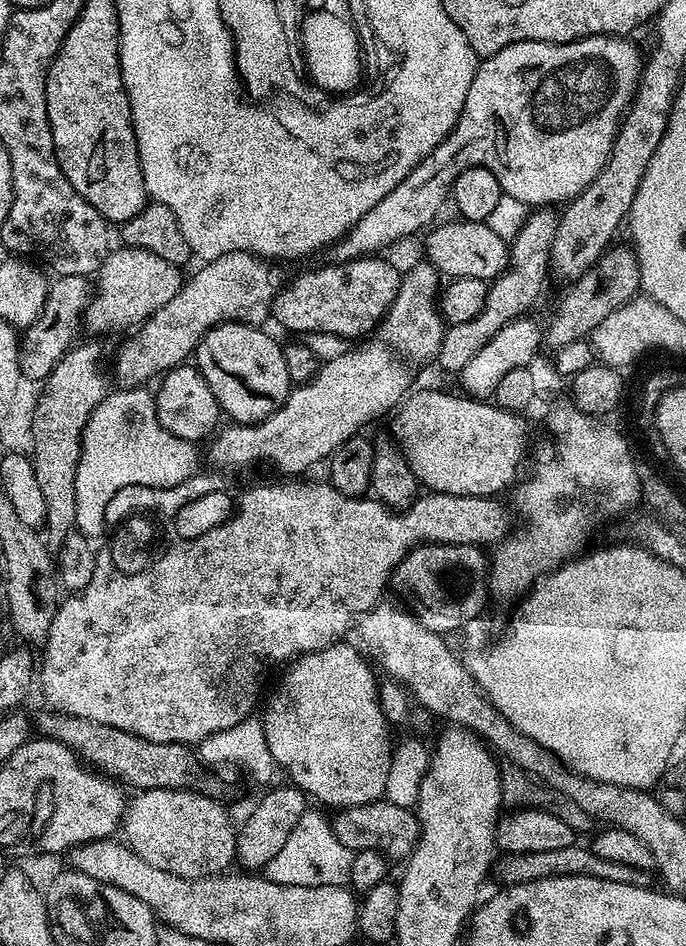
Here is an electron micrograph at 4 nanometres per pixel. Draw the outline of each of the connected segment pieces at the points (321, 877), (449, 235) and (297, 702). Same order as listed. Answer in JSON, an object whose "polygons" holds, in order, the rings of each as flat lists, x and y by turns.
{"polygons":[[[305,810,302,818,298,818,298,826,290,833,290,838,286,838,282,850,270,858,262,872,270,882,286,886,347,885,352,875,353,855,352,849,342,846,342,842,332,833,327,815,324,817,320,812]],[[456,218,453,224,439,224,437,223,423,239,425,238,424,252,428,255,425,256,427,263,435,266,441,277,457,280,478,278,491,282,506,271,510,255,509,241,494,234,487,222]],[[337,642,331,648,295,657,287,665,288,673,281,678,262,715,266,746,270,746,273,761,288,771,292,779,289,781,301,792,329,804,332,810,362,806,381,799,392,761,394,740,388,737,390,721,380,705,378,679,372,673,373,665,365,659,361,649,356,648,351,648,348,642]]]}

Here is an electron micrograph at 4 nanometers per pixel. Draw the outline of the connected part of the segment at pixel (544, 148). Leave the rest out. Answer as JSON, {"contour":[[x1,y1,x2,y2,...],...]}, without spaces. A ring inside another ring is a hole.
{"contour":[[588,36,573,44,518,42,498,50,498,54,483,57,466,94,466,102,460,105,460,117,452,133,439,141,410,174,398,180,382,202,366,210,358,223,331,245,331,259,336,262,359,260,383,253,380,252,383,248,415,232,423,233,437,219,436,211,444,200,446,204,449,199,458,174,468,168,490,170,490,174,498,178,503,195,518,198,518,202,529,206,556,206,559,200,567,202,580,195,606,166,616,131,640,87,642,52,630,41,622,36]]}

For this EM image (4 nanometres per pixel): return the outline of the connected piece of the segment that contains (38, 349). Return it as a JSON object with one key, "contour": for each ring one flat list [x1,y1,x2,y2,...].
{"contour":[[62,276,53,279,48,286,48,296,38,319,23,329,18,340,20,349,20,375,25,381,47,381,56,363,73,347,76,327,82,324,84,309,90,303,90,284,82,276]]}

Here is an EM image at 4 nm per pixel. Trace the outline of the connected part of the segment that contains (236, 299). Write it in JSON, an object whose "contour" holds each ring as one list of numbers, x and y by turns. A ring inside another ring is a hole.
{"contour":[[231,252,225,256,219,256,217,260,209,260,199,265,193,276,189,275,184,284,158,310,149,320,139,325,138,331,120,348,116,356,116,380,117,385,124,388,138,388,147,385,147,380,155,381,161,374,172,371,173,368,183,365,184,360,195,353,200,339,212,328,219,328,222,324,251,324,253,326,263,325,264,319,269,319,272,311,272,302,276,299,277,292,285,283,286,276,279,272,279,267,274,266,273,261,259,256,253,256,250,252]]}

